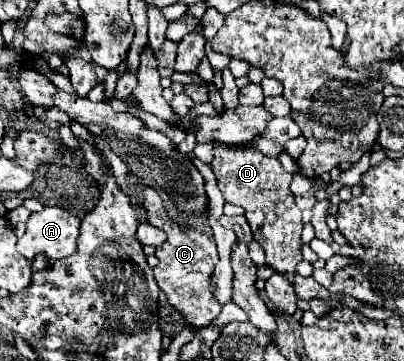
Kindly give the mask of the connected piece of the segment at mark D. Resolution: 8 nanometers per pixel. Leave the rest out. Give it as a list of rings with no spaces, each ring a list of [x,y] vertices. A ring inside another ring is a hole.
[[[215,143],[215,157],[211,161],[211,167],[225,201],[241,205],[245,209],[253,239],[265,249],[267,265],[275,267],[277,273],[287,275],[291,281],[291,277],[295,275],[295,267],[303,261],[301,209],[293,203],[293,193],[289,189],[293,175],[283,169],[279,159],[267,157],[251,145],[227,147],[223,143]]]

